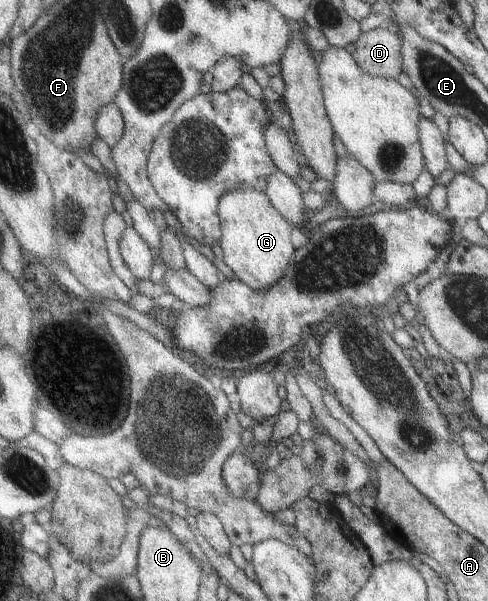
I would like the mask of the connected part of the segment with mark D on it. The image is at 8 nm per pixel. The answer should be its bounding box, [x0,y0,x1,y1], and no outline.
[355,27,404,79]

